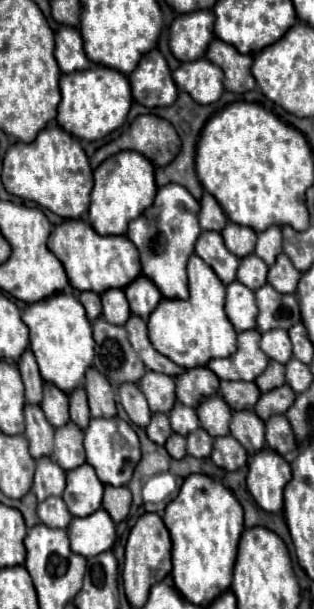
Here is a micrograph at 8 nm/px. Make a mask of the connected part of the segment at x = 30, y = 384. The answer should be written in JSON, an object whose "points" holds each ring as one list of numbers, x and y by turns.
{"points":[[27,349,23,353,23,357,21,357,21,361,17,363,17,367,19,367,19,373,21,373,23,383,25,383,25,397,27,397,27,401,39,405,41,399,43,399,43,379,41,379,35,355]]}

